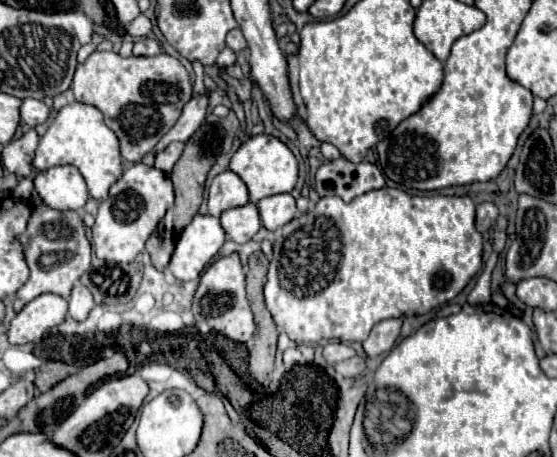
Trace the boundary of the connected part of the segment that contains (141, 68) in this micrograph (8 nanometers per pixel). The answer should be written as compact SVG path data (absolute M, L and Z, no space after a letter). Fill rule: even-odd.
M95 50L77 66L73 78L75 100L101 110L105 124L121 142L121 156L127 162L141 162L157 142L173 128L183 106L193 96L193 86L185 66L169 54L157 56L121 56L117 52Z

